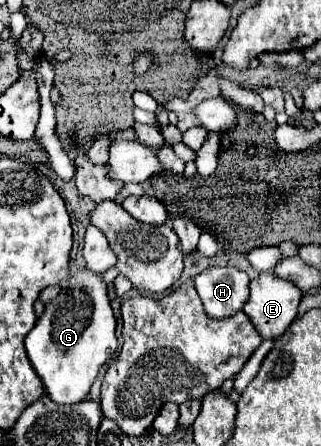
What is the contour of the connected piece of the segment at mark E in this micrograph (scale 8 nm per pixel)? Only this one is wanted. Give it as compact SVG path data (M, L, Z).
M260 273L260 277L250 281L250 297L244 303L244 313L250 317L250 321L254 323L258 333L262 333L264 339L272 339L272 337L280 337L290 327L290 323L298 313L300 299L302 299L302 291L294 283L274 277L272 273Z

